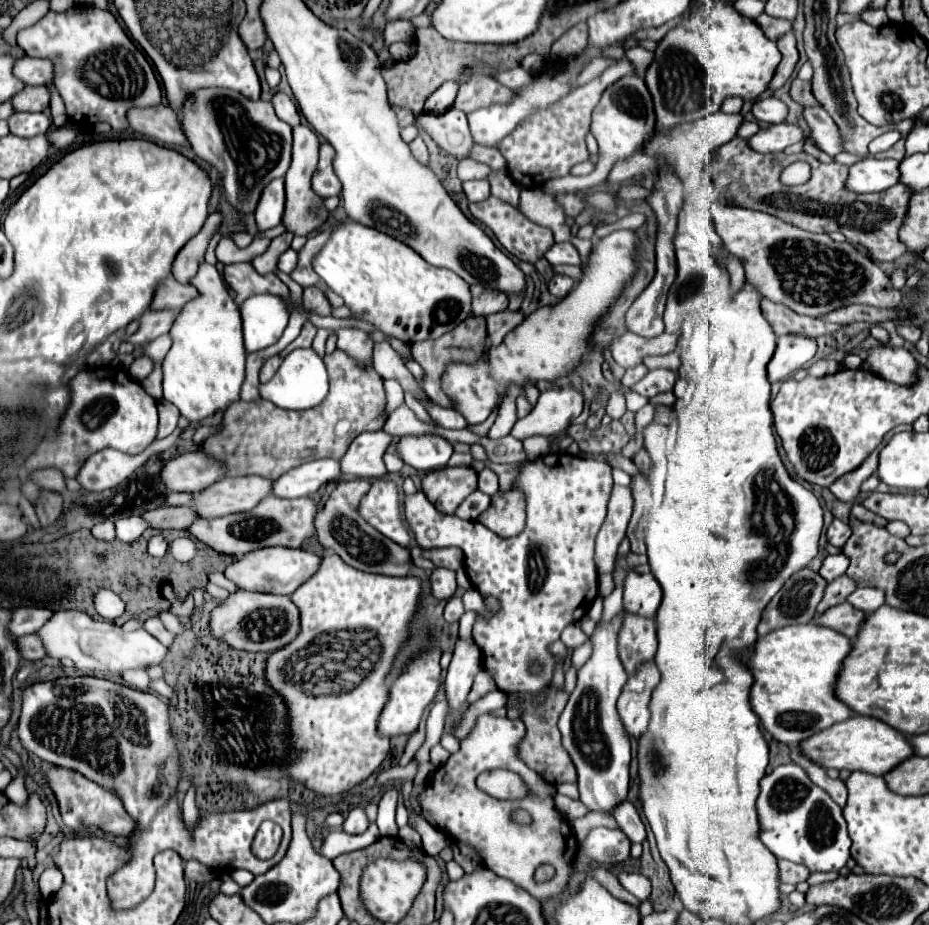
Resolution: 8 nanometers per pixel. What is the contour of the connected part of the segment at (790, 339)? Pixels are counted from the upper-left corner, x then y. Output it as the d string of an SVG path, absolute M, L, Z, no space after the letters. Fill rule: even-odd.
M796 333L778 337L776 353L774 353L772 361L768 363L770 383L782 381L784 377L792 375L800 367L808 365L812 361L812 357L816 355L816 349L818 349L818 345L816 345L814 337L796 335Z

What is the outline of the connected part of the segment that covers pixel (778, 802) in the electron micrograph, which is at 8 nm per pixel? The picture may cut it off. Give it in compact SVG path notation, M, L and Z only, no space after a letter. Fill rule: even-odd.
M778 765L772 773L764 775L756 805L762 825L762 841L778 859L806 865L812 873L840 871L846 865L850 857L850 837L842 809L826 791L810 781L800 765Z

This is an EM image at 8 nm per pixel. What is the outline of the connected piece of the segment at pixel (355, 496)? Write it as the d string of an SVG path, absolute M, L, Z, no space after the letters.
M352 479L352 481L340 481L336 489L326 499L324 507L316 513L316 535L324 549L334 551L344 563L348 563L354 569L366 571L366 573L380 573L380 575L394 575L404 577L410 569L410 551L388 537L384 537L380 531L370 527L364 517L358 513L360 499L368 493L370 481L368 479Z

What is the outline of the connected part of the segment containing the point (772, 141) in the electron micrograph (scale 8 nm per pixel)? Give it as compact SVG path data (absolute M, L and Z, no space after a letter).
M780 123L780 125L770 125L766 129L760 129L746 143L758 153L780 153L788 145L798 141L802 141L802 129L798 129L796 125Z

